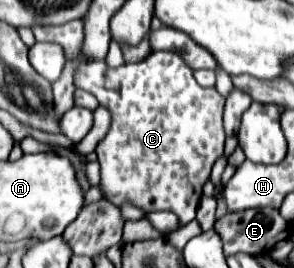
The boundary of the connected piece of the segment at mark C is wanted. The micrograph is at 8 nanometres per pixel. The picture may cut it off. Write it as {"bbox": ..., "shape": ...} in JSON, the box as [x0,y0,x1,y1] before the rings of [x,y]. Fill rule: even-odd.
{"bbox":[33,21,225,227],"shape":[[[83,21],[65,23],[61,27],[33,27],[35,39],[39,43],[57,43],[63,47],[67,61],[79,61],[73,83],[77,89],[89,91],[97,97],[99,105],[109,109],[111,127],[107,135],[97,145],[97,157],[101,163],[101,187],[105,199],[123,205],[131,201],[143,211],[173,211],[181,227],[195,219],[195,211],[201,199],[201,189],[209,179],[211,167],[219,155],[223,155],[223,105],[225,97],[217,93],[215,87],[205,89],[193,79],[191,67],[181,59],[177,51],[153,51],[139,63],[123,63],[117,69],[111,69],[105,59],[85,59],[83,57]]]}

